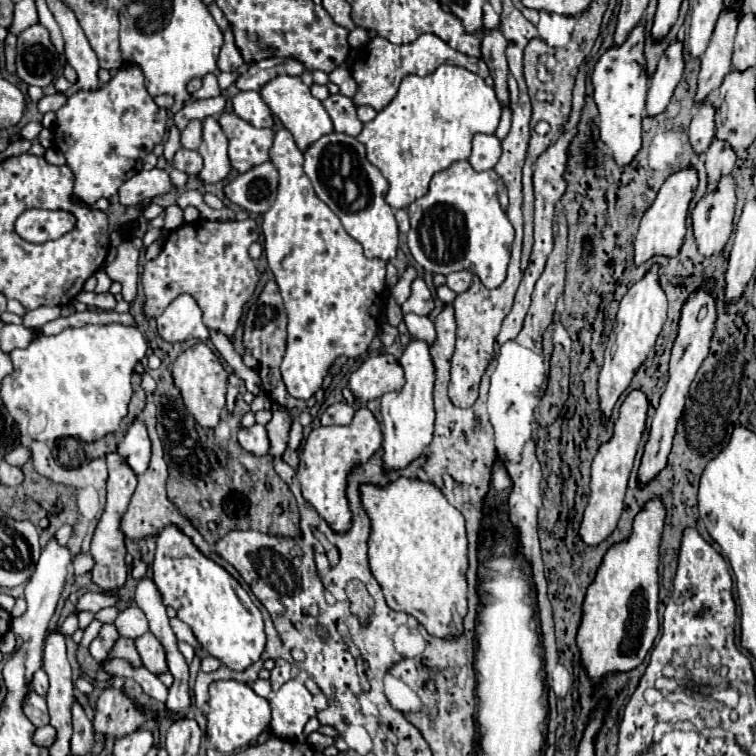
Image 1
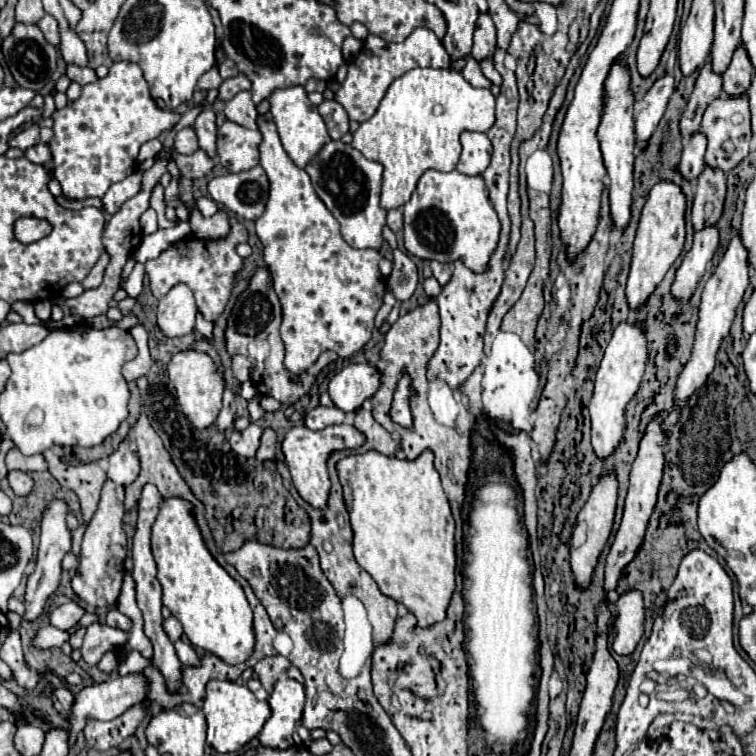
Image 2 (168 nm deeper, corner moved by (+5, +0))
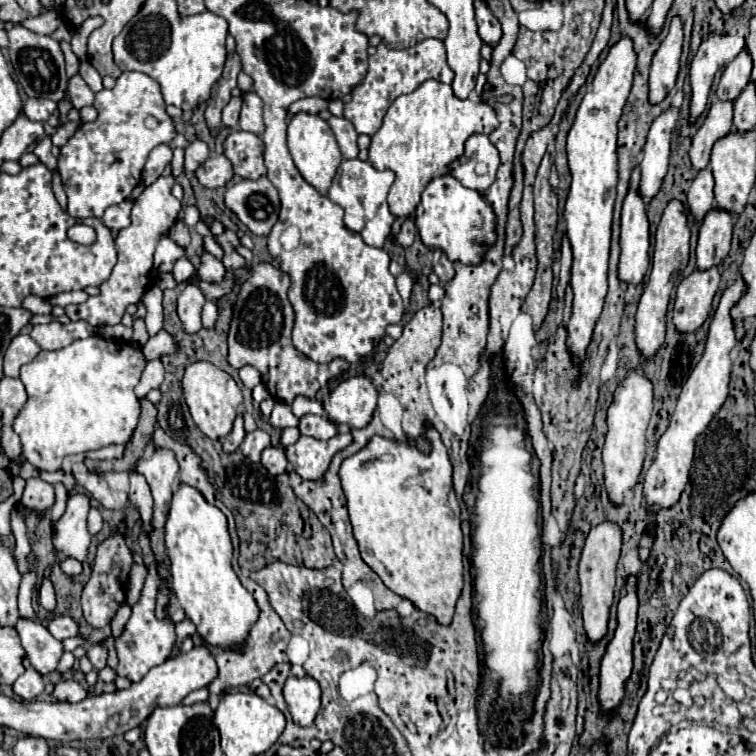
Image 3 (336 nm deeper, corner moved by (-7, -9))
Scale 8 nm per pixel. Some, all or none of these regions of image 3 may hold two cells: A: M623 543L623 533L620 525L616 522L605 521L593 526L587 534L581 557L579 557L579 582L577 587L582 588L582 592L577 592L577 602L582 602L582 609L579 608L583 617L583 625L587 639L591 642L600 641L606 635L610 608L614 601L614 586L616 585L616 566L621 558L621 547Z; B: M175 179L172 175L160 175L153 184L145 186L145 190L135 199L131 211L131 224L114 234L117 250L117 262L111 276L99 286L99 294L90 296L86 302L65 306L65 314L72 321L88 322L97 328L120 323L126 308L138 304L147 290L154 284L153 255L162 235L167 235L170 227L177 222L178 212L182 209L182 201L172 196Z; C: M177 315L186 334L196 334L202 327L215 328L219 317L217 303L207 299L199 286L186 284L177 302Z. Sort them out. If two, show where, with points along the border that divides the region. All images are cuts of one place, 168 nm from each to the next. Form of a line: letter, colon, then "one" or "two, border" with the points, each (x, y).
A: one
B: one
C: two, border (207, 299), (203, 303), (200, 312), (200, 320), (203, 326)

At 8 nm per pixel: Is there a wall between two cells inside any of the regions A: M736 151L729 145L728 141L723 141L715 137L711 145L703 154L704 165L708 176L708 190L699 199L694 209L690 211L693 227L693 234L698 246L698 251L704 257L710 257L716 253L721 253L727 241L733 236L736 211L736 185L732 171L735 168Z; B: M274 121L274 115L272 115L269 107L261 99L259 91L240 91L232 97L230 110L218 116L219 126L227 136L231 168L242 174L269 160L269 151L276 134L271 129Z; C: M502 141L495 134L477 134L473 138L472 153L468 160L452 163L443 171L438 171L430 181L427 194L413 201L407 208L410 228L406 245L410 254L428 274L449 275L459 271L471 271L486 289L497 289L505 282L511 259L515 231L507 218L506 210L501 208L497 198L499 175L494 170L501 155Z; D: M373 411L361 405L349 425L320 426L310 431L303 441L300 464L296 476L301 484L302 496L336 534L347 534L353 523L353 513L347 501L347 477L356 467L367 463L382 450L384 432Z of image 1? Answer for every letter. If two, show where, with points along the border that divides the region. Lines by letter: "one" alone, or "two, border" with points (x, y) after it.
A: two, border (731, 174), (724, 174), (716, 182), (715, 187), (708, 190)
B: two, border (230, 110), (254, 126), (270, 128)
C: two, border (468, 160), (476, 170), (493, 169)
D: one

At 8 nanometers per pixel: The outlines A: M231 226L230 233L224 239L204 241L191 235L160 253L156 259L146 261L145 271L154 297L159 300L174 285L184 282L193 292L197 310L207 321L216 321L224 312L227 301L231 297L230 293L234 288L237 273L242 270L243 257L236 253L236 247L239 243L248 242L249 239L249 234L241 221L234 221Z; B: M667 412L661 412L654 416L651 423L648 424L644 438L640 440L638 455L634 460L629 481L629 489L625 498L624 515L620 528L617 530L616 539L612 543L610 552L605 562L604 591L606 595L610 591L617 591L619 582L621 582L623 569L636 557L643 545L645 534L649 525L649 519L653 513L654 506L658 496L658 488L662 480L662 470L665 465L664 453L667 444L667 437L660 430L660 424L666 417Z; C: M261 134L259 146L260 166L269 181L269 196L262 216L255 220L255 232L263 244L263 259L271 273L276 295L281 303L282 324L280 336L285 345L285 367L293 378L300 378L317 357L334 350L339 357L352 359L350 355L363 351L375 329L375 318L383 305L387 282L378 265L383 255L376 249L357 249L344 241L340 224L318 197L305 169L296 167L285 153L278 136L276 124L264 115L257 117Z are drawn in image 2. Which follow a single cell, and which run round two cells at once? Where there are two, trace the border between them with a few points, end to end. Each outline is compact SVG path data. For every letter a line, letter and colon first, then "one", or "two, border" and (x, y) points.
A: one
B: one
C: one

